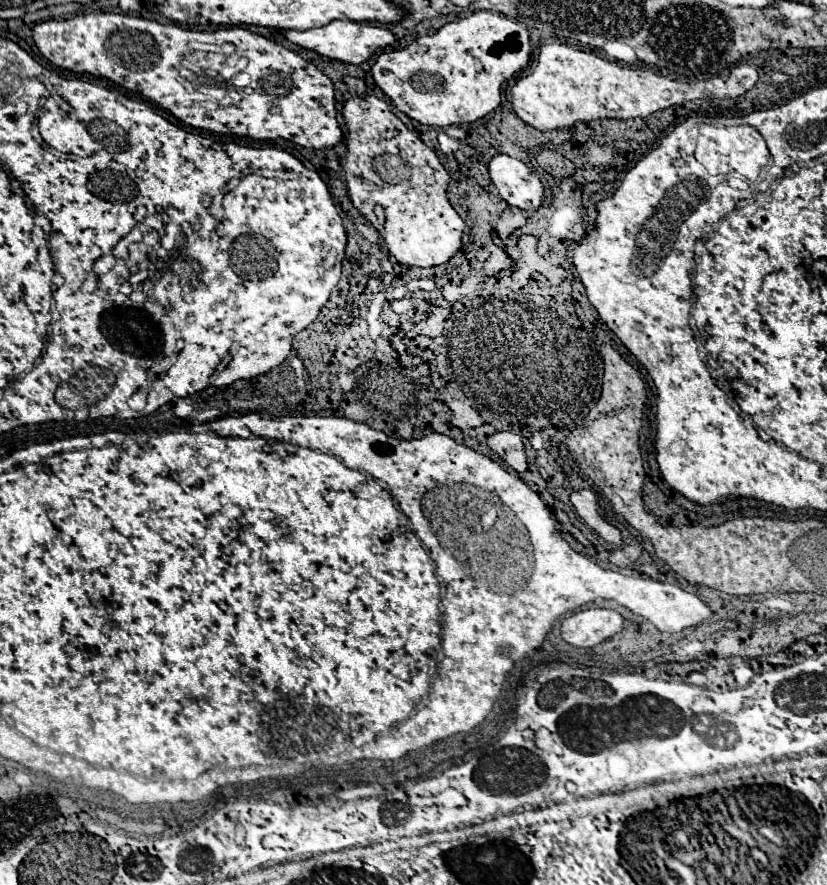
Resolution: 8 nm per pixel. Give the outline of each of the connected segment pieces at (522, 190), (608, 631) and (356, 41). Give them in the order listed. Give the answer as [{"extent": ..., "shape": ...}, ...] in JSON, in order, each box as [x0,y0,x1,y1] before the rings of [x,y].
[{"extent":[489,153,543,211],"shape":[[[499,153],[489,163],[489,175],[499,195],[513,207],[533,211],[543,201],[543,185],[531,169],[505,153]]]},{"extent":[561,609,623,647],"shape":[[[585,609],[573,613],[561,623],[561,637],[575,647],[595,647],[617,635],[623,627],[623,617],[609,609]]]},{"extent":[285,21,399,63],"shape":[[[331,21],[325,27],[315,27],[315,29],[307,29],[307,31],[285,31],[287,41],[317,51],[319,55],[331,57],[331,59],[341,59],[345,63],[363,63],[369,57],[373,57],[377,51],[385,49],[385,47],[397,47],[399,41],[395,37],[393,31],[385,29],[385,27],[377,27],[377,25],[369,25],[369,23],[357,23],[357,21]]]}]

